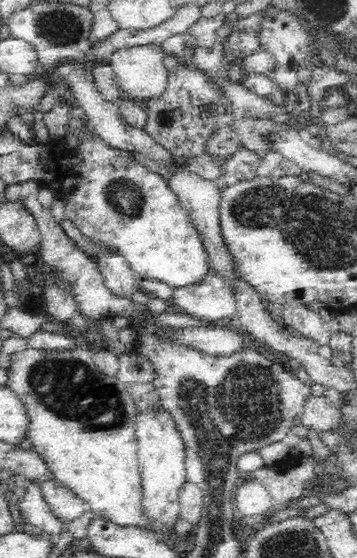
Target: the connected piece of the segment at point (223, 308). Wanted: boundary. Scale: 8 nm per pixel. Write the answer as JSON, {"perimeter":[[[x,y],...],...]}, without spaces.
{"perimeter":[[[210,268],[209,276],[203,282],[174,289],[172,302],[183,314],[194,319],[214,322],[236,316],[233,290],[214,273],[213,268]]]}

